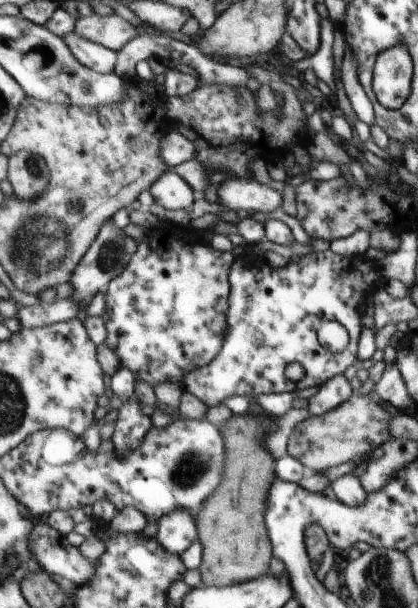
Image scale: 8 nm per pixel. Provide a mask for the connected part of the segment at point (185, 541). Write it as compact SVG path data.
M177 509L158 521L156 534L159 544L171 554L182 555L199 539L197 518L187 509Z

